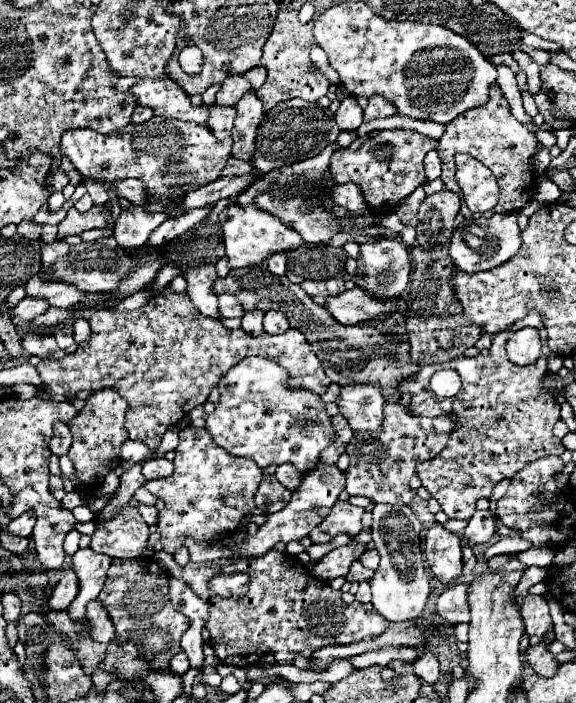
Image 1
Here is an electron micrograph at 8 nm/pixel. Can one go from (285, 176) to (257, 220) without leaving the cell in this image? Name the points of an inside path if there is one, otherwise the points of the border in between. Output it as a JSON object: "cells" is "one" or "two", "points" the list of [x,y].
{"cells":"two","points":[[234,199],[239,206],[253,205],[270,215],[278,217],[286,227],[298,231],[305,242]]}

